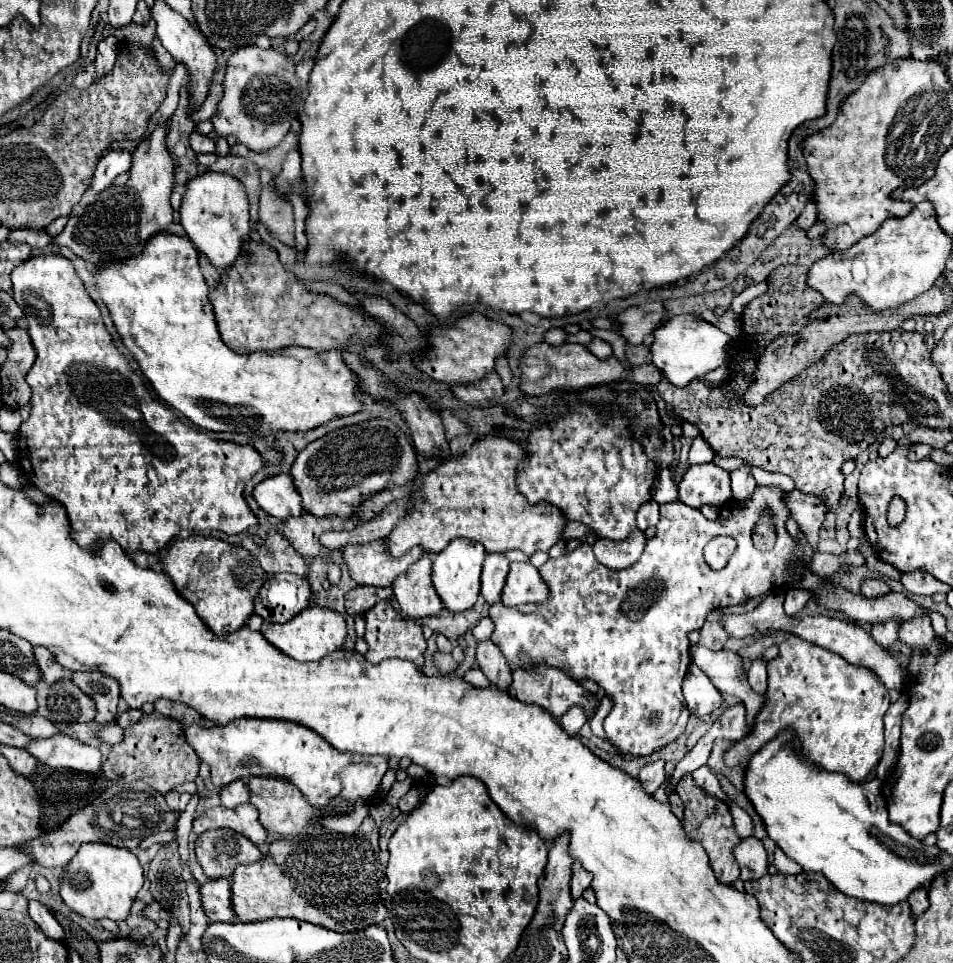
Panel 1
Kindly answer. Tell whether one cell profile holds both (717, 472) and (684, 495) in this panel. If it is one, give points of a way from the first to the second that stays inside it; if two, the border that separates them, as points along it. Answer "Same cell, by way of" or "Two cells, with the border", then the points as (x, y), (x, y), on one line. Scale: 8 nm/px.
Same cell, by way of (693, 476)

